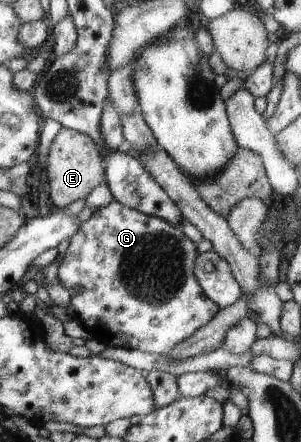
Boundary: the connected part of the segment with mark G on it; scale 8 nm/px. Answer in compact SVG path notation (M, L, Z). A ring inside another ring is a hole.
M113 199L102 208L96 209L90 219L82 221L77 233L70 237L70 245L65 252L65 257L58 264L58 280L65 289L73 293L70 307L75 311L74 315L79 322L90 333L91 339L97 339L107 346L167 356L175 345L193 335L202 325L211 321L211 318L215 317L215 314L220 310L216 303L204 295L197 278L194 276L194 261L198 253L197 243L187 238L179 225L169 223L157 216L141 213L139 210L127 207Z

